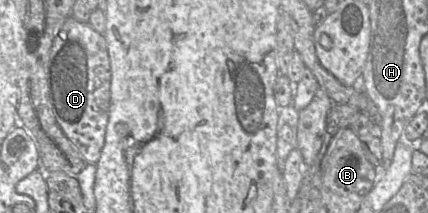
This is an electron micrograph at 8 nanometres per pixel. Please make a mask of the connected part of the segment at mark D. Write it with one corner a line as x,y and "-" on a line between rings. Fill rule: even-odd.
68,17
50,52
49,87
57,122
87,164
96,165
110,118
111,61
105,35

